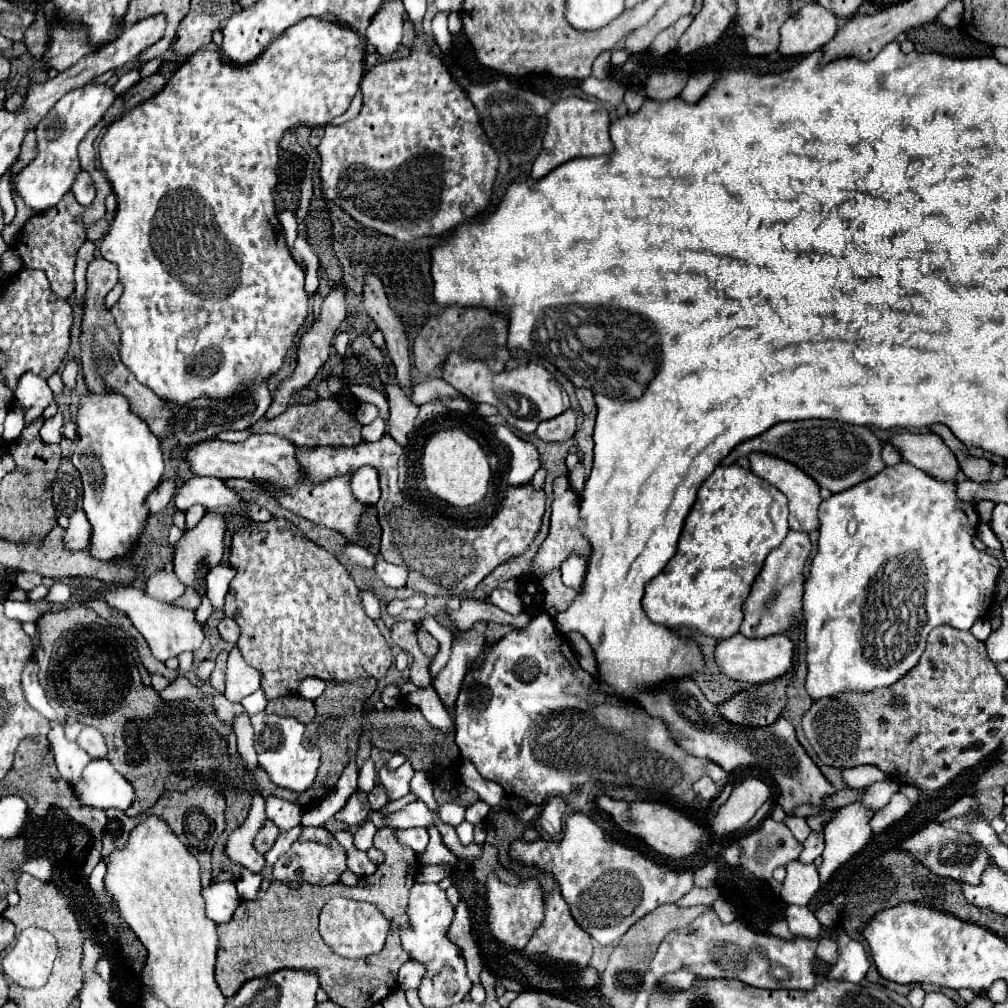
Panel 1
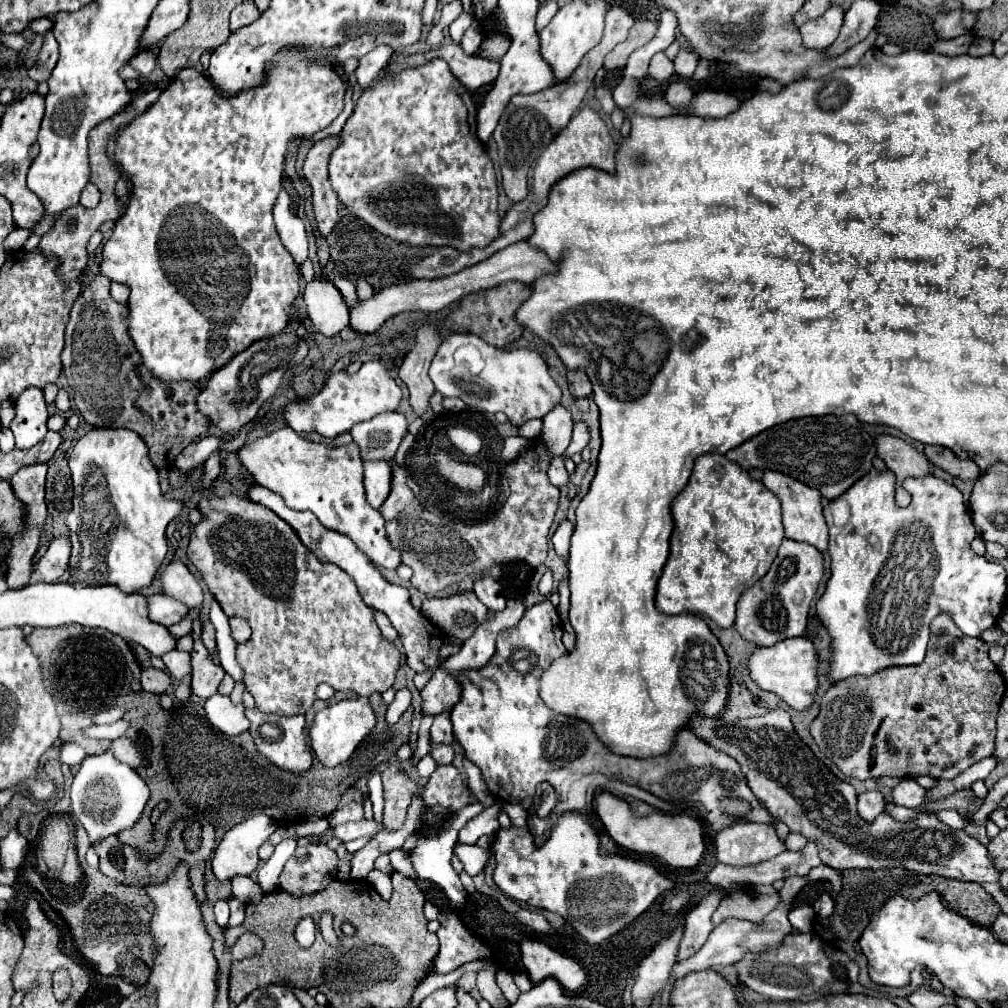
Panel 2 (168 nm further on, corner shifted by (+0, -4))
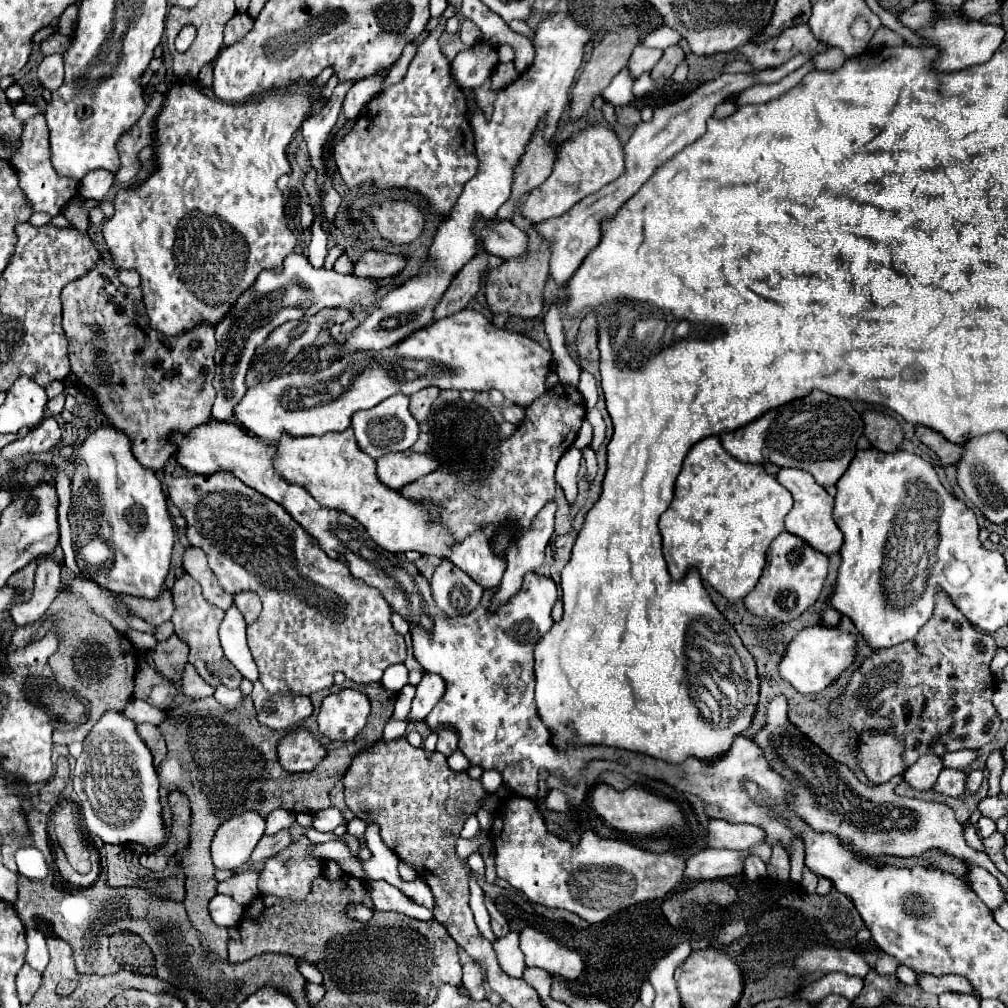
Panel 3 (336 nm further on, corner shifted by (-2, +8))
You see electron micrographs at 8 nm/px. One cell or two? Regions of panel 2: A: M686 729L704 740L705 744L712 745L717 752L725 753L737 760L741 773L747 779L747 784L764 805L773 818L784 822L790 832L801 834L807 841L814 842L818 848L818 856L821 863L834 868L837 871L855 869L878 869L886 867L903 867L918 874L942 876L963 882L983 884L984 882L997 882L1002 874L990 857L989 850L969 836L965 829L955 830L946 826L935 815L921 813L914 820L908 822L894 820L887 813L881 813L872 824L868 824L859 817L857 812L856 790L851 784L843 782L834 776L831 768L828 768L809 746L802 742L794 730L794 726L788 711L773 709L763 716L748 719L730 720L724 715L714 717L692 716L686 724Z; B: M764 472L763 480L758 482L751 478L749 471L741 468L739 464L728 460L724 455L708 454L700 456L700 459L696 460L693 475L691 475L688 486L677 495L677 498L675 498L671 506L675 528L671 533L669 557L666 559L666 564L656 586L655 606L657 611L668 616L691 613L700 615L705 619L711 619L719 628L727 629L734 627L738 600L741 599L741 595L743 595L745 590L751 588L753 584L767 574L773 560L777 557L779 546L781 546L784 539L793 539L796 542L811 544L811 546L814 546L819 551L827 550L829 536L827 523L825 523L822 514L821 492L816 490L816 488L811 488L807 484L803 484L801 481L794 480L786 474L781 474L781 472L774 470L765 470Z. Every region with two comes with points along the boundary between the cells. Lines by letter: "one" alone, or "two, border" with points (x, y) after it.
A: one
B: two, border (762, 481), (780, 502), (781, 524), (785, 538)

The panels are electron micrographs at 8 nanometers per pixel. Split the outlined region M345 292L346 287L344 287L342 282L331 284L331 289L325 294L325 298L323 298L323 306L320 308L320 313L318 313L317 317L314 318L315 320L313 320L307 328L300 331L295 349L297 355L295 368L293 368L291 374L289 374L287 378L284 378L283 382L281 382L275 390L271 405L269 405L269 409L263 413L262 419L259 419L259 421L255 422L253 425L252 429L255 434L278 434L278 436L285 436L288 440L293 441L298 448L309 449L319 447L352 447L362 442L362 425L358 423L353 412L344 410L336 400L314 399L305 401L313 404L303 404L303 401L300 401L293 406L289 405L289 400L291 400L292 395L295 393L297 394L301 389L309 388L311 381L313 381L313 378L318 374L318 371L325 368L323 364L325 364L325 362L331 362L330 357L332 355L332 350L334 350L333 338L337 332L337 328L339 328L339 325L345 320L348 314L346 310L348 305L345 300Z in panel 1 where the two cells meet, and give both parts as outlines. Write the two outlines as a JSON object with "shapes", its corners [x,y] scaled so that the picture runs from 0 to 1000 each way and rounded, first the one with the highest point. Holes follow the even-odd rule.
{"shapes":[[[[339,280],[328,282],[328,287],[322,292],[322,296],[320,296],[320,304],[317,306],[317,311],[315,311],[314,314],[312,315],[313,317],[305,325],[298,328],[293,346],[295,352],[293,365],[291,365],[289,371],[285,375],[282,375],[281,379],[273,387],[269,402],[261,410],[260,416],[269,417],[283,409],[290,392],[295,391],[299,386],[307,385],[309,378],[315,371],[315,368],[322,365],[320,361],[328,359],[327,354],[329,347],[331,347],[330,335],[334,329],[334,325],[336,325],[336,322],[342,317],[345,312],[342,290],[343,285],[341,285]]],[[[312,396],[312,397],[303,398],[303,399],[308,399],[311,401],[301,401],[301,398],[298,398],[294,401],[292,401],[291,403],[287,402],[285,404],[285,406],[283,407],[283,409],[278,411],[278,413],[275,413],[274,415],[271,415],[269,417],[257,416],[257,418],[253,419],[253,421],[250,424],[250,426],[252,427],[252,430],[253,431],[267,430],[267,431],[276,431],[276,433],[283,433],[284,435],[286,435],[286,437],[291,438],[291,439],[293,439],[296,442],[296,444],[307,444],[307,445],[308,444],[316,444],[316,443],[331,443],[331,444],[349,443],[349,442],[353,442],[354,440],[359,438],[359,435],[358,435],[359,422],[357,420],[355,420],[354,416],[352,415],[352,412],[350,412],[350,409],[345,409],[345,408],[341,407],[341,405],[339,405],[339,403],[337,403],[333,397]]]]}

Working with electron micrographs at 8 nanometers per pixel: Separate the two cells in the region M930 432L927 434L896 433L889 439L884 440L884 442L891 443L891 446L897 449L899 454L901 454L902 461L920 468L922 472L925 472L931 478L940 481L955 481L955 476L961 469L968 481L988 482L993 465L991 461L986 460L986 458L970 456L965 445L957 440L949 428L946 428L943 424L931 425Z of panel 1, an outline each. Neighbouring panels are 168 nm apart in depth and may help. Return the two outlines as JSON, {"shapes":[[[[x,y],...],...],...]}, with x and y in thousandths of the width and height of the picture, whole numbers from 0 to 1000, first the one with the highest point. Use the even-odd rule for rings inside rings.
{"shapes":[[[[926,421],[923,423],[923,429],[934,434],[935,439],[941,443],[946,455],[950,458],[950,463],[954,466],[960,477],[980,478],[981,470],[984,467],[984,458],[978,454],[968,454],[962,452],[961,447],[953,438],[947,435],[936,421]]],[[[898,429],[889,430],[877,438],[884,439],[890,445],[895,457],[913,464],[924,474],[933,477],[948,476],[947,472],[952,467],[950,458],[941,443],[935,439],[933,433]]]]}

